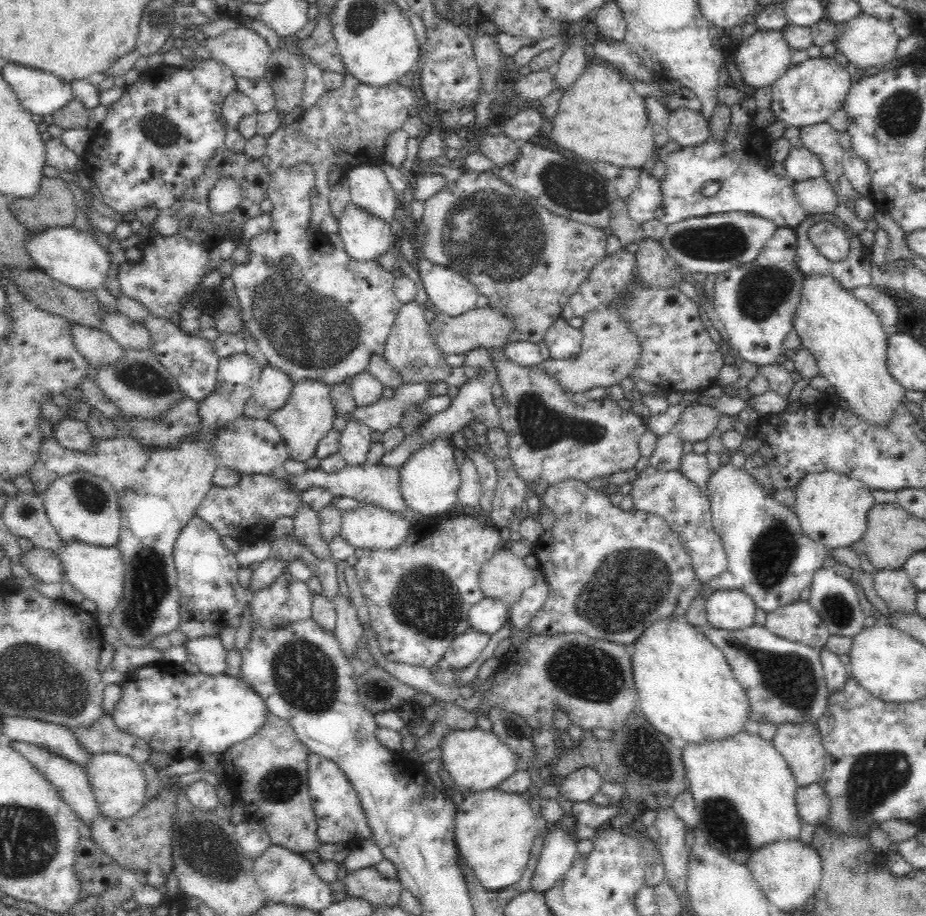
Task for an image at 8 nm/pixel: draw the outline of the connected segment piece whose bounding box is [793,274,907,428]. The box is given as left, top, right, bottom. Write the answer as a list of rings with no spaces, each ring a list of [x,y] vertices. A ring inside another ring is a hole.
[[[805,276],[804,278],[804,290],[802,303],[798,306],[797,314],[794,317],[794,329],[796,333],[800,336],[802,340],[802,348],[810,350],[814,357],[816,358],[818,367],[819,367],[819,375],[824,378],[824,380],[828,381],[827,384],[830,386],[834,386],[834,390],[837,395],[846,402],[846,406],[848,406],[848,410],[854,413],[854,416],[857,416],[860,420],[863,420],[866,424],[870,426],[877,426],[878,428],[886,428],[886,426],[890,426],[892,424],[892,420],[896,418],[896,412],[898,410],[904,409],[904,402],[907,400],[906,398],[906,389],[898,383],[893,375],[890,374],[889,368],[887,367],[887,347],[889,340],[889,332],[881,324],[881,321],[878,319],[878,316],[866,306],[866,304],[858,301],[858,299],[854,299],[852,296],[852,291],[844,290],[831,276]]]

